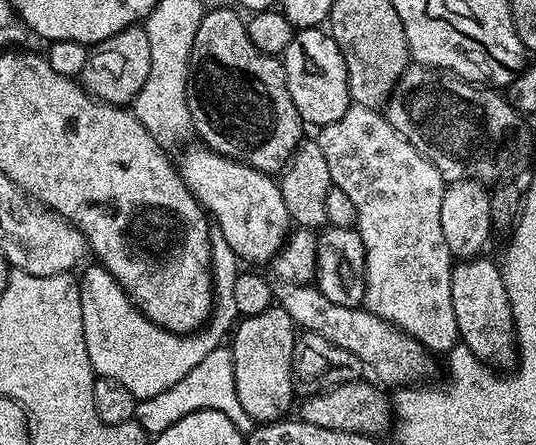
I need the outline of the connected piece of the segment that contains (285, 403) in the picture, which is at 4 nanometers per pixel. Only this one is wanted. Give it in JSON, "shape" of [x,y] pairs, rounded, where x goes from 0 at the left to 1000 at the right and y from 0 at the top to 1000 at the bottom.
{"shape":[[[506,688],[485,706],[453,712],[431,748],[429,780],[444,903],[451,903],[451,921],[466,930],[472,948],[521,944],[543,912],[554,757],[552,726],[543,719],[541,706],[521,688]]]}

